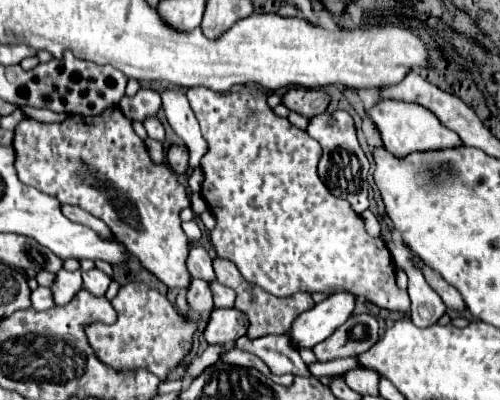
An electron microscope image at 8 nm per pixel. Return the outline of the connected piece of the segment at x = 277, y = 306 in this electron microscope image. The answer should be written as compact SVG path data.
M215 258L213 260L213 268L215 268L215 276L217 276L217 282L219 284L225 284L229 288L233 288L237 292L237 302L235 302L235 308L243 310L249 318L249 338L259 338L259 336L267 336L267 334L285 334L293 322L293 318L299 314L299 312L305 312L309 308L315 306L311 294L307 292L297 292L289 298L277 298L265 290L261 290L259 286L253 286L249 284L241 272L237 270L237 266L233 262L227 262L227 260L221 260L221 258Z

